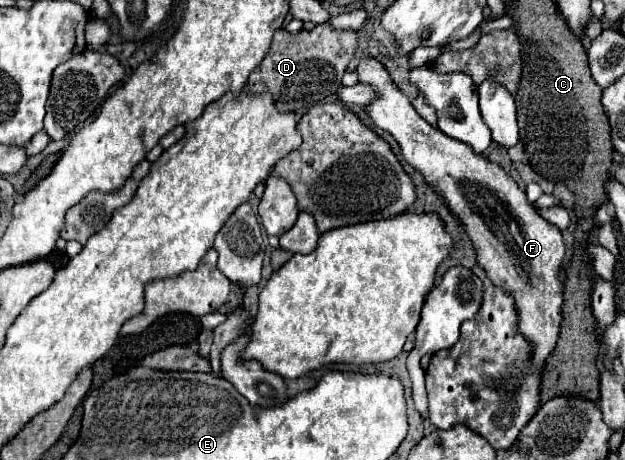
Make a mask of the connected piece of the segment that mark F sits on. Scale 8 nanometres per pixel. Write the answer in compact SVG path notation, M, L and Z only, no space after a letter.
M372 57L362 59L356 73L360 75L360 83L370 83L372 87L376 87L380 91L380 99L376 99L368 105L368 113L370 113L372 121L380 129L388 131L400 143L404 159L426 177L428 185L438 187L444 193L444 197L450 203L450 209L460 217L460 221L462 221L462 225L474 245L476 259L484 267L488 279L494 285L502 287L508 295L514 297L518 317L520 317L518 331L534 345L534 365L538 369L542 369L546 357L550 355L550 351L554 349L554 345L558 341L558 331L560 331L560 321L562 321L562 285L564 283L560 279L560 271L562 271L560 263L564 259L564 241L562 241L560 229L536 213L534 205L530 205L526 201L526 193L516 185L516 181L500 165L490 163L482 155L474 155L466 143L454 141L452 137L446 137L442 131L428 125L416 113L410 99L392 83L386 67L380 61L376 61Z

